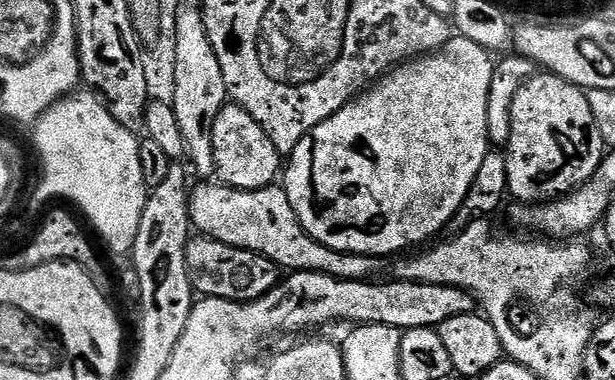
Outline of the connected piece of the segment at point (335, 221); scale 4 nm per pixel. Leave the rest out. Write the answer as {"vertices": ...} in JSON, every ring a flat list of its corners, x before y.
{"vertices":[[452,37,443,47,429,55,410,60,382,76,374,85,366,91,355,96,333,117,321,121,313,130,295,146,285,163,285,174,281,179,281,186,287,192,289,201,301,221,301,225,321,245,325,245,334,251,348,251,358,255,386,257,394,251,403,251,414,243,423,243,426,239,434,240,439,230,446,228,450,220,459,211,469,193,470,185,477,176,481,163,489,152,489,140,487,137,487,110,489,109,489,89,493,81,493,69,496,60,492,52,483,48,477,41,471,41,462,37]]}

